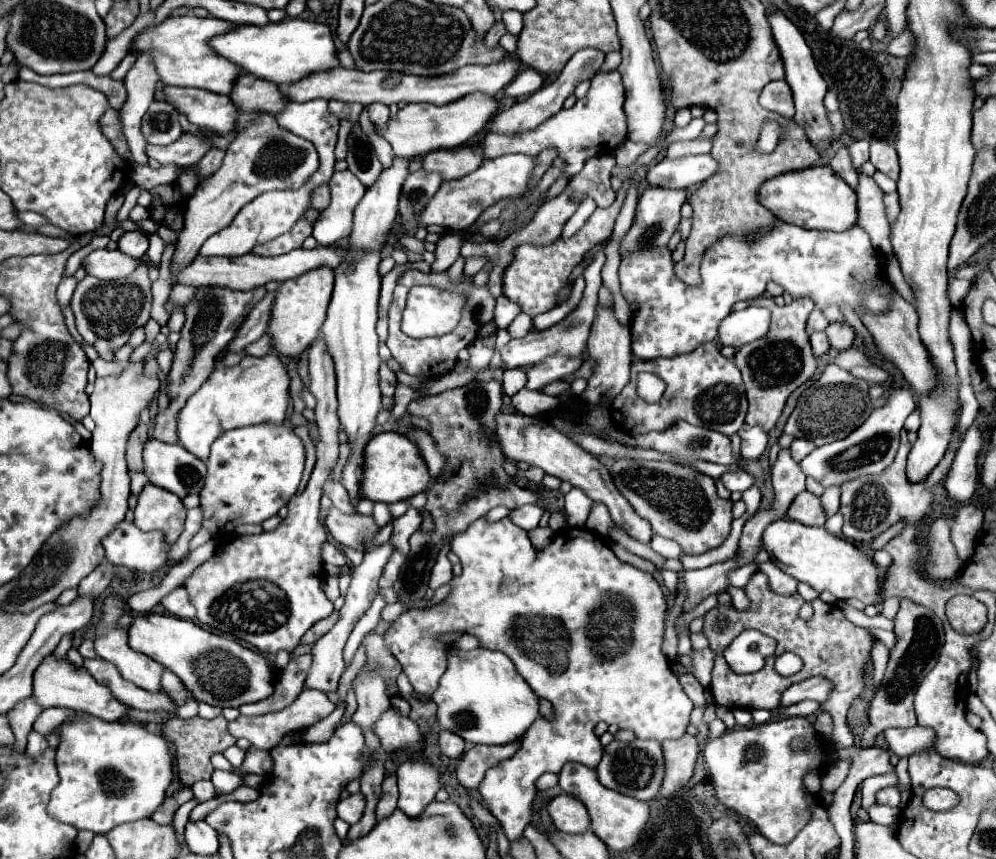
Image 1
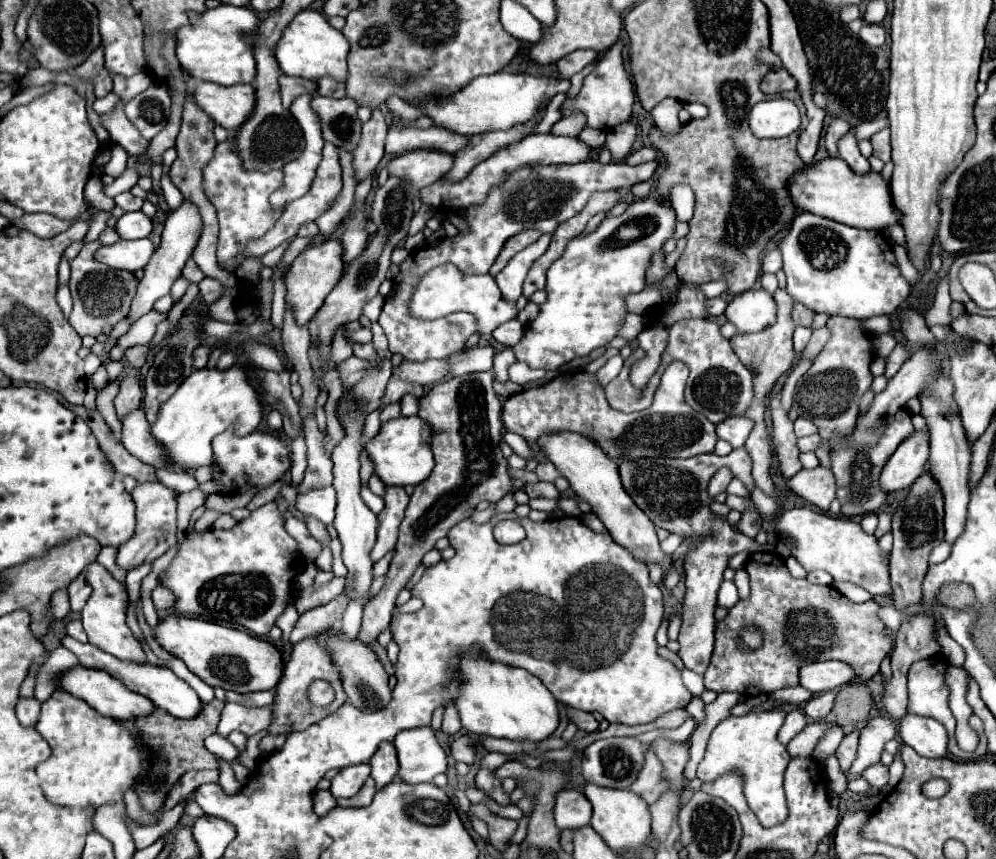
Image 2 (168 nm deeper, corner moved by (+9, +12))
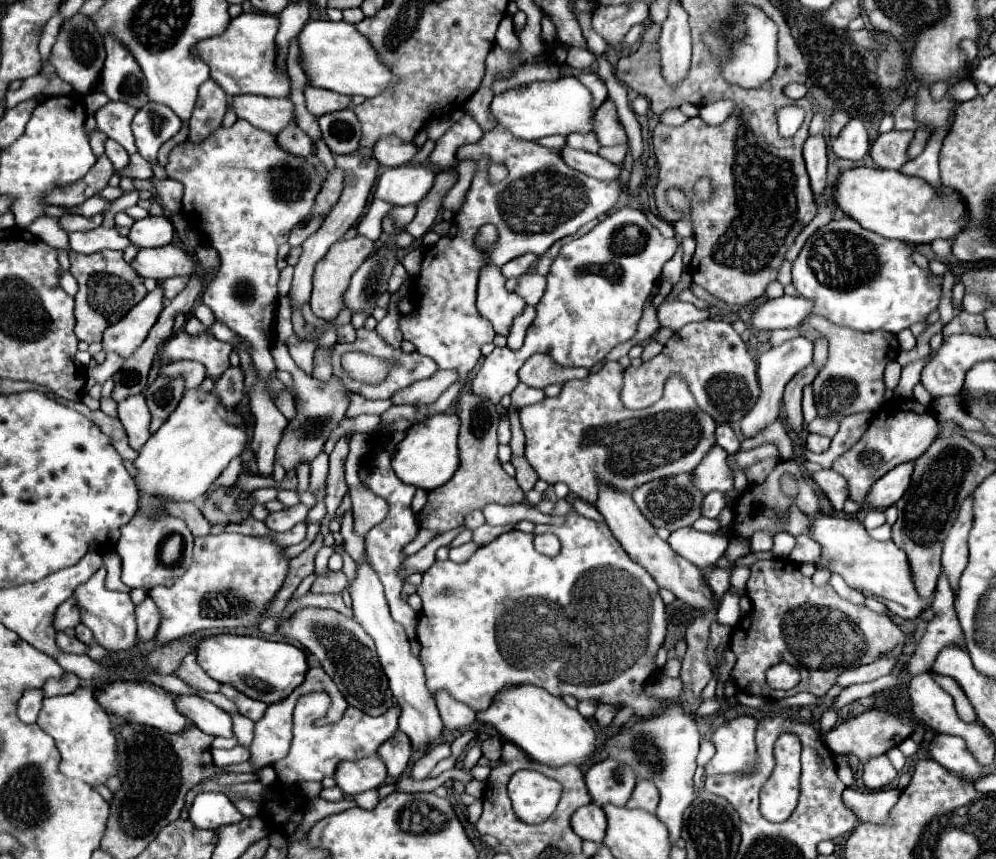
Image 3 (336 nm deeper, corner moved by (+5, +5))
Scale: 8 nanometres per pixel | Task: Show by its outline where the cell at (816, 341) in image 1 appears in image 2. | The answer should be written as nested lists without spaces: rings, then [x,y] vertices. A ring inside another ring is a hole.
[[[798,326],[794,330],[794,350],[796,350],[796,354],[800,354],[804,350],[804,346],[810,340],[810,334],[812,334],[812,330],[810,328],[804,328],[804,326]]]

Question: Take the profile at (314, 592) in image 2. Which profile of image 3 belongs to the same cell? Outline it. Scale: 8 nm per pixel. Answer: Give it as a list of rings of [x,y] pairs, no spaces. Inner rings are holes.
[[[328,571],[322,577],[316,577],[312,591],[314,593],[342,593],[348,587],[348,579],[342,571]]]

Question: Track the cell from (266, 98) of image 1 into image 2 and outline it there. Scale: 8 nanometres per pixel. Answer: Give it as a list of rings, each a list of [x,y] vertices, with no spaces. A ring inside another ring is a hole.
[[[280,76],[280,92],[282,92],[282,104],[284,108],[290,108],[292,102],[302,96],[302,94],[310,94],[310,96],[318,96],[318,86],[310,80],[302,80],[296,76]]]

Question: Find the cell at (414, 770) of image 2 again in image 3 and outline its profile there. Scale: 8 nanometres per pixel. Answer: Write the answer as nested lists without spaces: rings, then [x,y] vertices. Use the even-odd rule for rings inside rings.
[[[366,553],[358,561],[356,577],[350,583],[348,591],[350,591],[352,603],[354,603],[354,617],[366,629],[366,633],[374,639],[380,663],[382,663],[384,673],[390,681],[390,689],[392,689],[394,697],[398,699],[398,703],[402,707],[400,731],[410,737],[412,749],[416,753],[426,753],[432,747],[432,741],[436,741],[442,735],[442,719],[438,715],[438,709],[436,709],[436,703],[434,703],[432,695],[426,689],[424,667],[422,667],[418,657],[410,655],[410,645],[408,645],[404,627],[390,617],[382,583],[378,579],[376,571],[370,567],[370,561],[366,559]]]

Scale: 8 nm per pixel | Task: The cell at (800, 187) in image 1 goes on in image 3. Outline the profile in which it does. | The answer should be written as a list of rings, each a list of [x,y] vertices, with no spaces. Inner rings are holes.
[[[854,167],[840,173],[832,193],[832,203],[868,231],[910,245],[932,243],[938,237],[952,239],[968,221],[966,205],[956,191],[944,187],[938,195],[924,179],[884,169]]]

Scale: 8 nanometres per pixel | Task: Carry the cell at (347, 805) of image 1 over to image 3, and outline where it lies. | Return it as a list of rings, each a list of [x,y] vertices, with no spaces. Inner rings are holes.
[[[374,755],[360,761],[342,761],[334,779],[346,797],[354,797],[368,789],[380,787],[384,781],[388,781],[388,775],[384,763],[378,759],[378,755]]]

